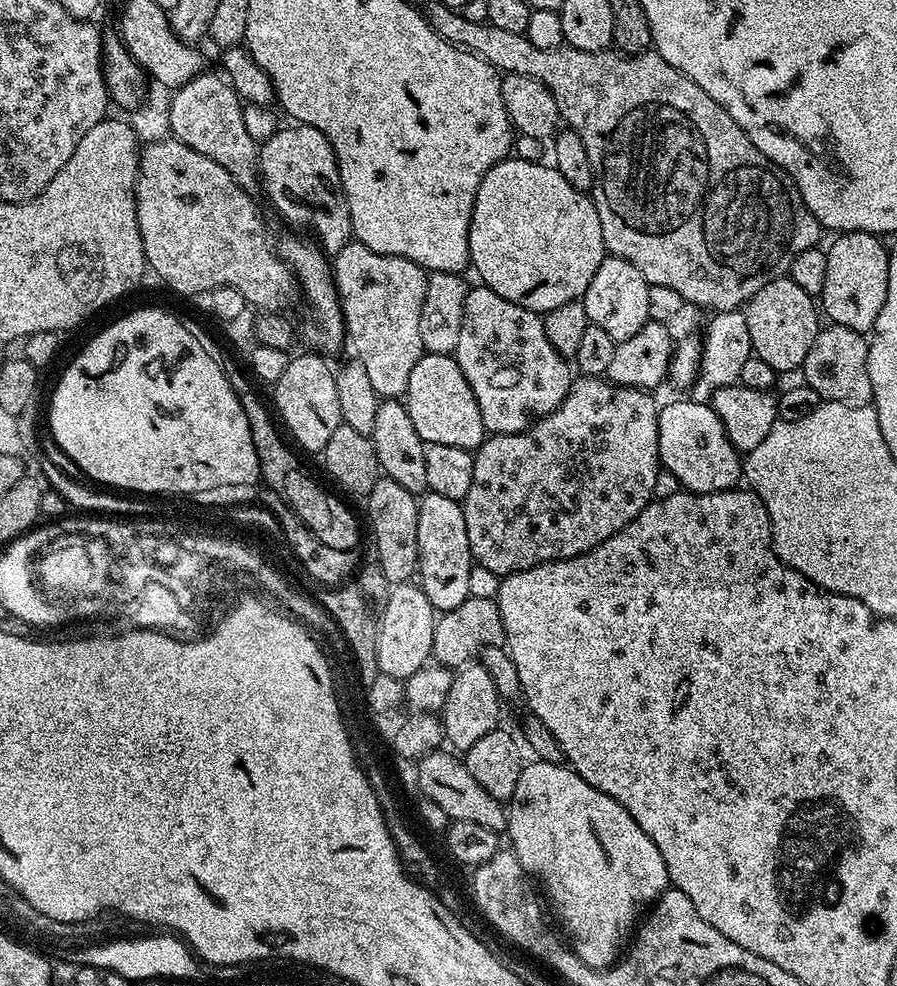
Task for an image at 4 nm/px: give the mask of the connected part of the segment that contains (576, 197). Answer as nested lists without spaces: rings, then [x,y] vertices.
[[[515,158],[499,160],[486,174],[486,178],[482,178],[482,186],[478,186],[478,194],[474,198],[474,210],[468,227],[468,258],[471,267],[473,269],[476,267],[476,272],[480,275],[479,283],[483,287],[494,290],[494,294],[502,294],[506,302],[514,302],[518,306],[526,306],[526,310],[543,314],[558,306],[566,306],[566,302],[571,300],[580,300],[586,286],[590,286],[590,278],[594,278],[598,266],[602,266],[605,255],[602,222],[598,222],[596,203],[589,193],[579,192],[574,186],[570,186],[570,182],[566,182],[563,174],[551,163],[539,164],[536,160],[515,160]]]

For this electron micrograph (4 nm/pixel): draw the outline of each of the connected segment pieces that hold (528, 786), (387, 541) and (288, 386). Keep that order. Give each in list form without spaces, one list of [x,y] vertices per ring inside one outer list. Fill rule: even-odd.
[[[536,760],[531,763],[525,763],[521,767],[518,786],[506,808],[508,813],[506,836],[512,839],[510,851],[516,855],[520,865],[535,877],[538,884],[538,879],[540,879],[539,887],[541,889],[544,887],[548,891],[548,896],[552,899],[552,908],[556,911],[557,918],[564,923],[565,933],[563,932],[563,935],[570,941],[570,947],[578,954],[578,958],[582,958],[582,962],[586,962],[586,966],[591,968],[611,968],[617,960],[621,959],[622,949],[629,943],[642,913],[649,906],[655,904],[657,898],[669,887],[666,862],[662,862],[662,854],[658,854],[658,846],[654,846],[654,842],[650,842],[646,830],[642,830],[642,826],[638,826],[638,822],[634,822],[634,818],[630,818],[627,810],[618,802],[614,802],[614,798],[610,798],[610,794],[602,794],[602,790],[594,790],[594,786],[590,786],[590,782],[586,782],[578,773],[572,771],[571,767],[564,764],[551,764],[545,760]]]
[[[377,478],[368,491],[368,524],[372,527],[372,540],[376,543],[375,563],[386,574],[389,585],[409,583],[417,575],[418,562],[418,510],[417,497],[398,482]]]
[[[304,350],[301,356],[293,355],[288,361],[282,378],[274,385],[276,392],[276,408],[280,411],[279,419],[284,419],[283,427],[288,427],[287,435],[293,441],[297,440],[308,452],[323,453],[326,442],[334,435],[340,425],[340,411],[338,410],[338,386],[336,372],[327,364],[323,355],[312,350]]]

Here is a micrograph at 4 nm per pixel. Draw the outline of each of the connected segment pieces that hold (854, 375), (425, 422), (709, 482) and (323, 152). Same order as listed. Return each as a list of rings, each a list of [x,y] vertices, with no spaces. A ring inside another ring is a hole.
[[[841,324],[825,325],[810,346],[806,362],[800,369],[803,383],[820,396],[821,401],[869,403],[873,387],[870,385],[867,337]]]
[[[430,352],[421,358],[410,374],[406,403],[410,422],[414,422],[414,430],[418,430],[425,444],[475,450],[486,439],[478,398],[474,398],[474,390],[470,390],[470,382],[466,382],[466,374],[462,374],[455,355]]]
[[[683,398],[672,400],[668,405],[659,409],[658,418],[658,454],[660,466],[663,471],[674,474],[678,478],[681,489],[689,492],[726,492],[737,487],[736,483],[742,480],[742,456],[730,442],[726,430],[722,426],[722,418],[712,409],[711,403],[699,404],[698,402]]]
[[[295,122],[289,125],[289,128],[277,127],[274,135],[259,145],[258,180],[262,185],[262,192],[264,188],[269,202],[276,207],[277,214],[282,219],[289,220],[296,227],[293,229],[303,230],[325,253],[334,254],[353,239],[350,206],[342,190],[336,155],[330,142],[322,134],[322,130],[314,130],[314,126]]]

